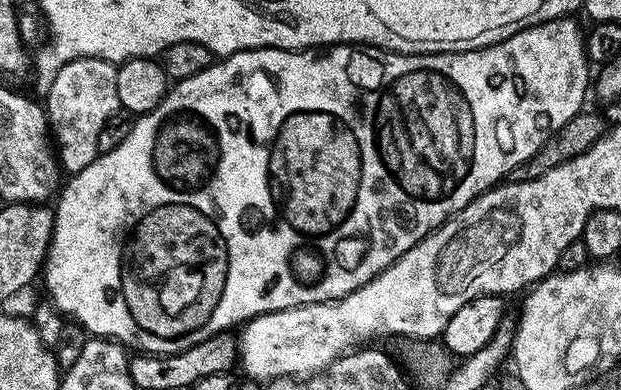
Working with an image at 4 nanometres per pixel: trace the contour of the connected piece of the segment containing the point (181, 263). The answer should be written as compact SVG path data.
M561 18L548 20L545 24L536 23L532 28L522 28L510 38L492 44L488 48L475 48L469 52L409 54L381 50L375 46L353 46L351 44L328 46L317 52L312 50L287 52L285 48L251 48L245 52L236 52L232 56L217 59L206 70L202 70L202 74L194 74L194 78L175 81L169 87L167 94L164 95L164 101L159 106L135 117L136 125L125 134L124 141L117 148L97 155L96 160L90 162L90 166L86 166L86 170L75 173L69 179L72 181L65 186L60 201L54 204L56 221L52 231L52 241L48 244L48 257L44 260L42 269L42 281L44 280L45 290L52 295L50 297L52 307L67 317L69 321L77 320L88 331L89 337L114 340L117 344L123 344L125 349L137 348L135 351L140 354L173 356L206 342L211 336L216 336L220 332L232 330L235 324L243 325L255 316L287 308L300 308L303 304L327 304L330 300L340 300L343 296L348 296L366 282L374 279L382 270L386 270L399 256L409 252L428 233L435 232L445 220L452 219L471 200L476 199L488 189L497 187L505 178L511 177L517 166L525 164L531 156L536 156L540 147L554 136L559 128L566 126L566 122L570 122L570 118L574 118L581 112L585 107L584 95L590 92L590 76L588 80L590 61L586 51L585 37L582 32L580 36L580 28L574 21L575 19L572 18Z

